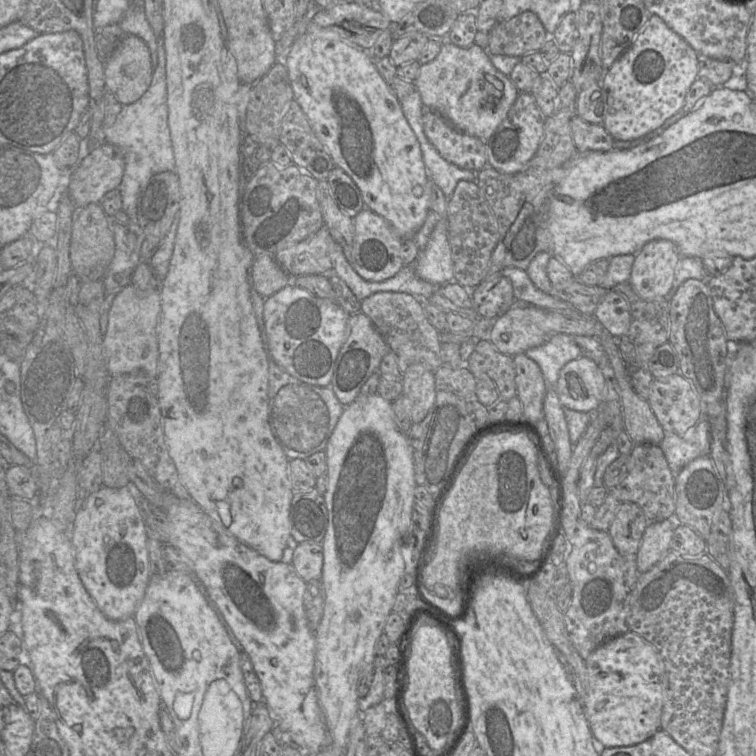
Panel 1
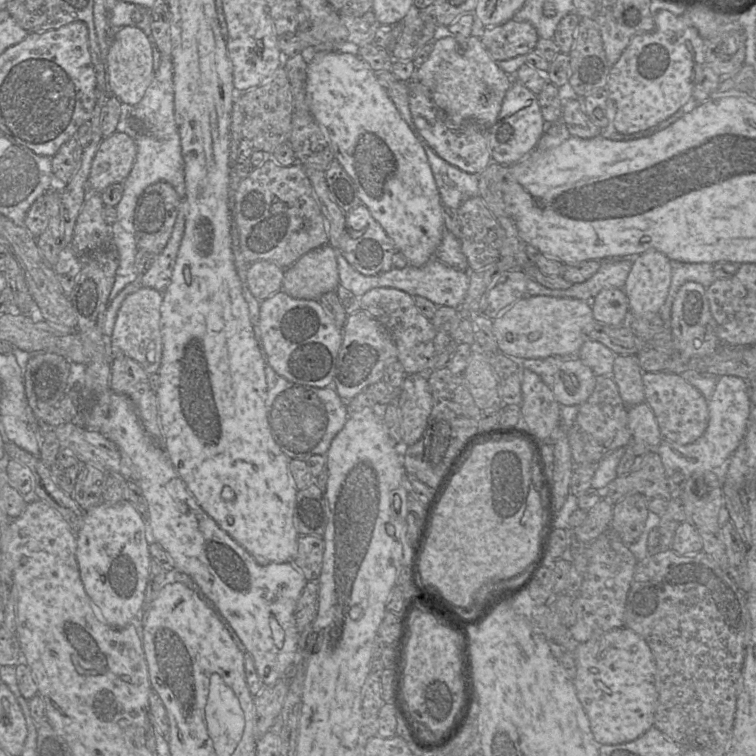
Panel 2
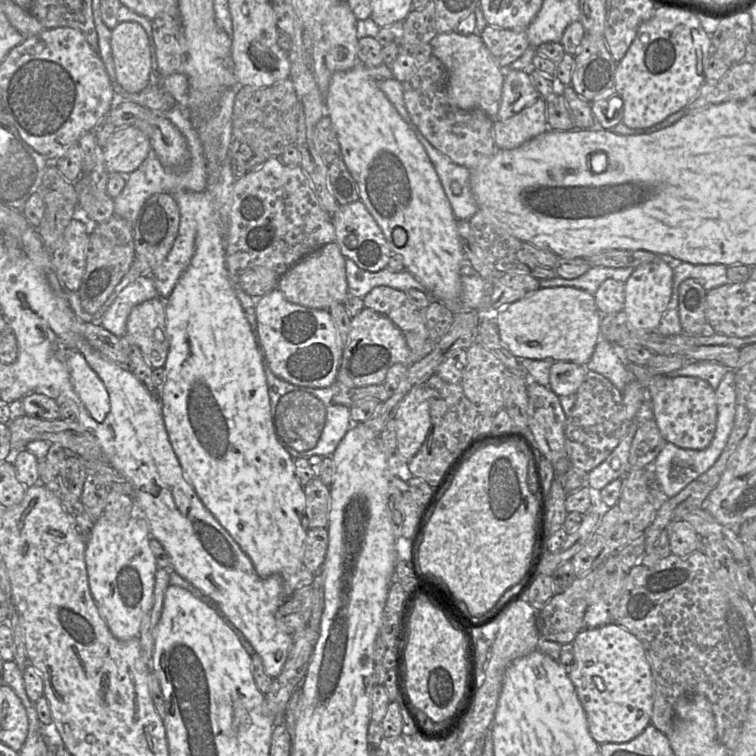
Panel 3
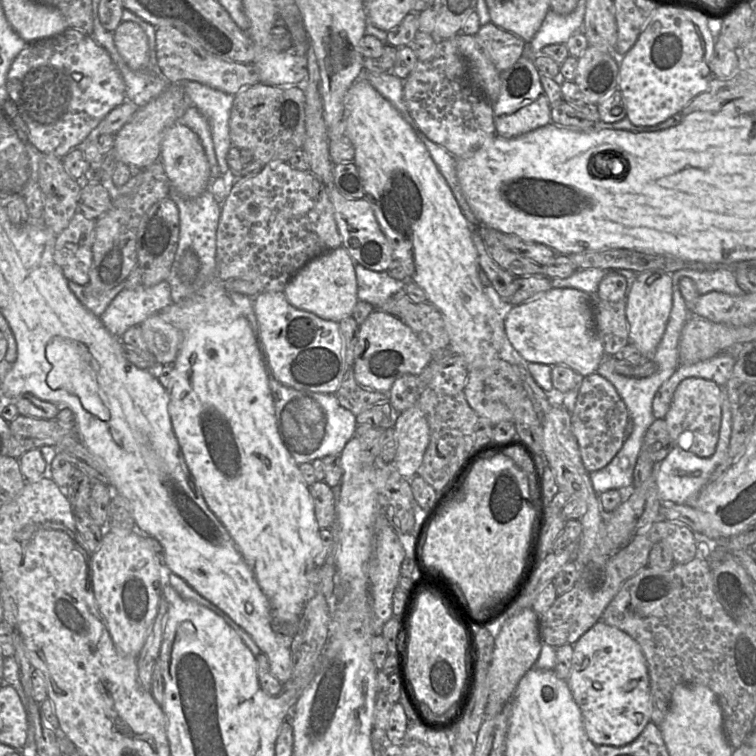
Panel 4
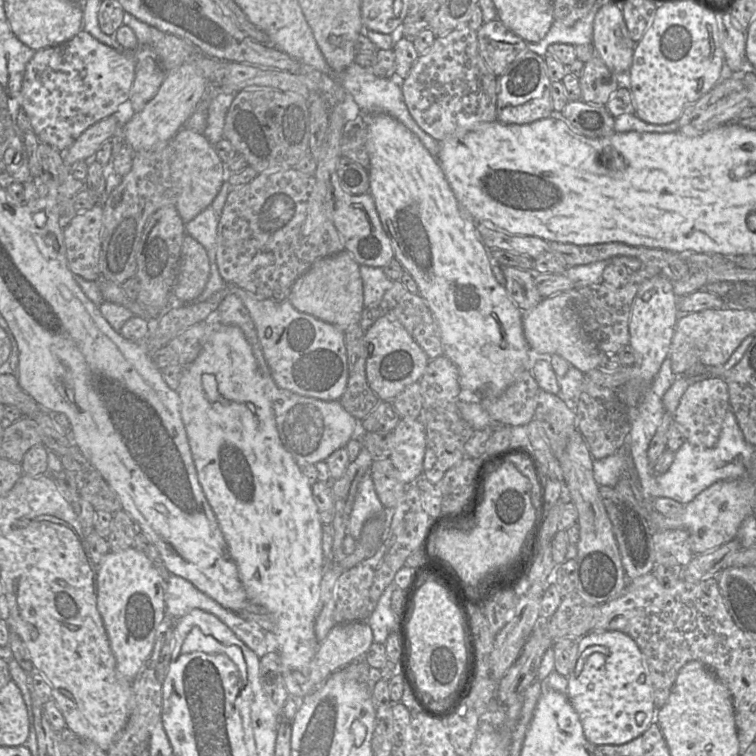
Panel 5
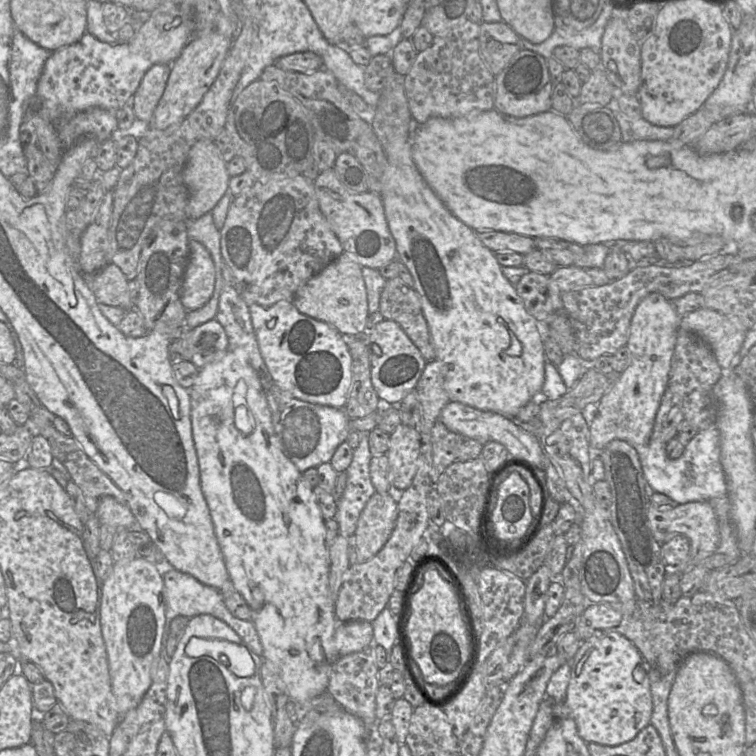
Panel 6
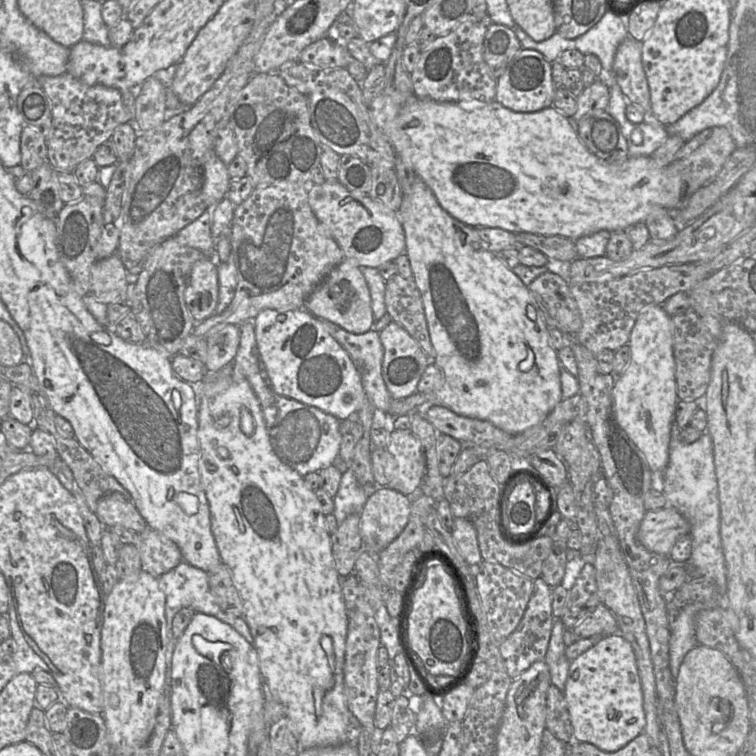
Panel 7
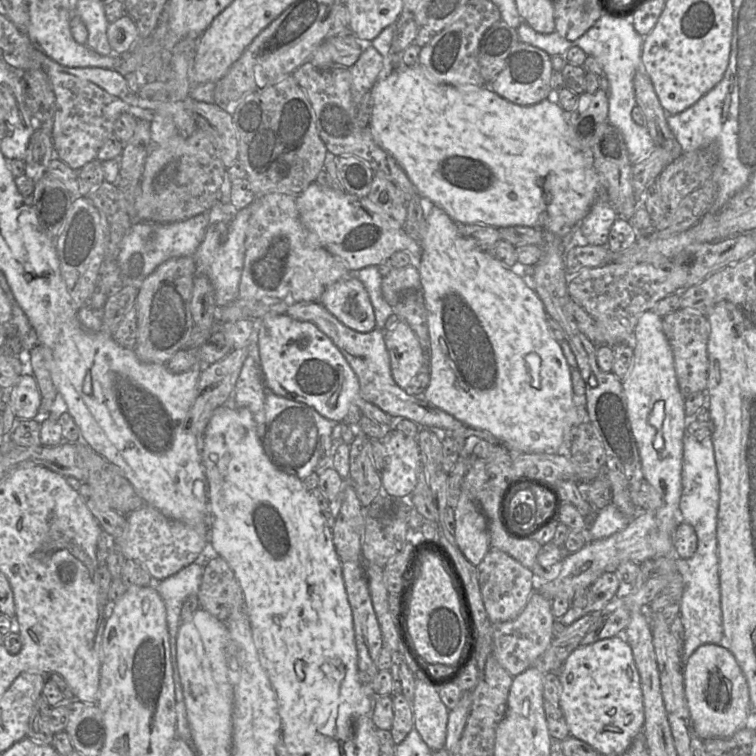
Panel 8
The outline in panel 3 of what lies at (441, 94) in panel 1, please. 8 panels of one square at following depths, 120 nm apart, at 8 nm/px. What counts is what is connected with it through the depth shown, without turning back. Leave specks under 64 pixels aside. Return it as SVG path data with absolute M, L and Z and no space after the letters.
M452 31L437 34L430 44L432 55L446 68L446 91L452 104L462 110L479 109L492 120L495 119L502 97L504 69L496 63L481 37L476 34L460 35Z

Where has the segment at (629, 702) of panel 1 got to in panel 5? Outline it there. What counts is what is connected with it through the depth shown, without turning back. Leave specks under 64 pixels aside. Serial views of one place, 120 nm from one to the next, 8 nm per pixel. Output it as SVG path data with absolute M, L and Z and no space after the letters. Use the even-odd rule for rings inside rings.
M590 631L578 641L577 660L570 673L566 695L593 746L622 745L643 734L654 716L650 673L636 642L616 631ZM645 675L645 681L640 680Z

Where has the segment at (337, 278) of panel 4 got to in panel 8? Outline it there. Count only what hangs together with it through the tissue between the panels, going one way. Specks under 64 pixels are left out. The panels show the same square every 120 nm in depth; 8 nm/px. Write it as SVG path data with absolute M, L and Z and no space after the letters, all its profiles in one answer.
M355 275L327 287L319 302L341 323L357 332L366 333L376 328L369 294Z

